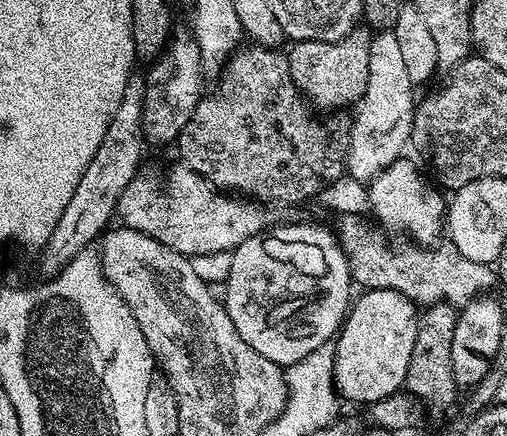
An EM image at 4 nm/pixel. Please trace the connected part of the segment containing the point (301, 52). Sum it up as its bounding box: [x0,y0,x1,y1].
[288,24,371,112]

